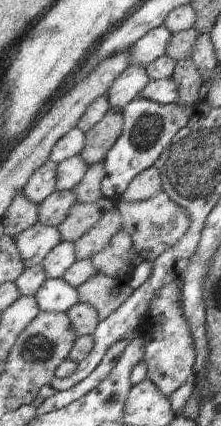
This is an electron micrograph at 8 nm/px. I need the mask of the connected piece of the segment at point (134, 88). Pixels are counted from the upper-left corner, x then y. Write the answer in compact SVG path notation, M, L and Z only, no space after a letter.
M128 66L124 73L113 81L113 85L106 91L111 107L123 108L148 85L149 77L145 66Z

